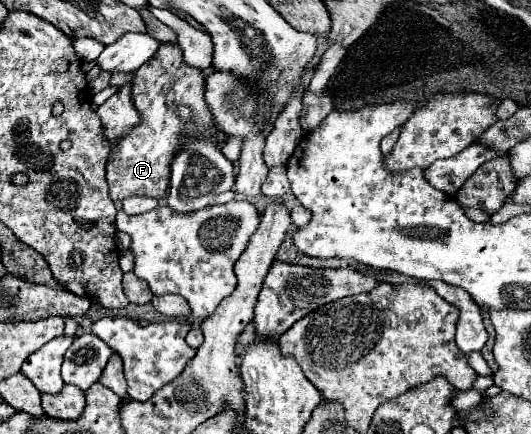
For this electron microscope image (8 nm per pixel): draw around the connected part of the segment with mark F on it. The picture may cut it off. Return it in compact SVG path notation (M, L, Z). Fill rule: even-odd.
M159 43L155 57L147 61L147 65L141 65L141 69L137 69L131 89L133 89L133 103L141 113L143 121L119 143L117 151L107 161L109 195L115 203L131 195L145 195L145 197L157 197L157 199L165 195L165 189L169 185L173 155L177 153L179 145L185 141L183 131L209 133L213 141L219 145L227 141L227 137L223 137L215 129L213 115L205 105L203 79L205 79L205 73L201 69L185 65L177 43ZM179 103L193 109L195 113L193 123L185 123L175 115L173 105L179 105Z

